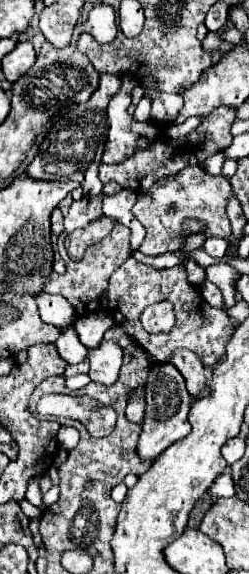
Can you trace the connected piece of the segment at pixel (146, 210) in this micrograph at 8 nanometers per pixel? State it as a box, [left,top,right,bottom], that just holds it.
[132,168,232,256]

